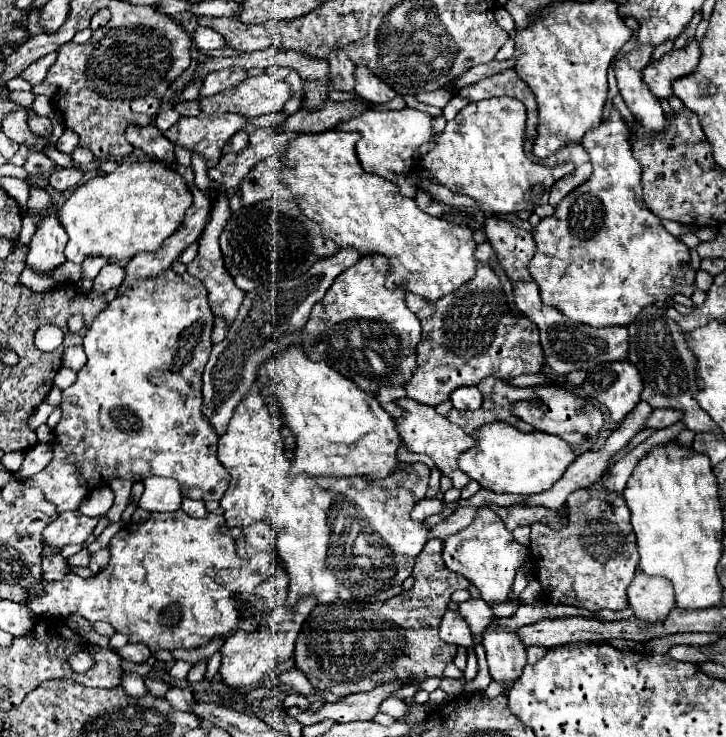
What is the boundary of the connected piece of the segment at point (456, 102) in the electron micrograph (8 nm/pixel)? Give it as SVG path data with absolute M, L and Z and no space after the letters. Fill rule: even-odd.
M454 95L442 109L442 115L447 121L453 120L456 117L456 114L468 104L469 102L466 98L460 98L460 96Z

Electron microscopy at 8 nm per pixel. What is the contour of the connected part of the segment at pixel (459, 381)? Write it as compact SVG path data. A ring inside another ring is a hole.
M478 264L478 272L472 282L462 286L454 294L440 298L436 304L428 304L416 294L406 294L406 306L422 322L422 338L418 342L418 368L406 386L408 398L414 398L420 404L438 406L446 402L456 388L476 386L482 378L494 376L500 380L512 380L520 374L540 372L544 368L544 354L538 342L536 324L532 324L528 318L518 320L506 314L506 298L500 292L502 286L494 270L488 264Z

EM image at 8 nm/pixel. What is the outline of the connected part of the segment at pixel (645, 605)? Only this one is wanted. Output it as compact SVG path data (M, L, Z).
M638 570L628 586L628 604L636 620L644 624L662 622L674 608L672 582L660 576L646 576Z

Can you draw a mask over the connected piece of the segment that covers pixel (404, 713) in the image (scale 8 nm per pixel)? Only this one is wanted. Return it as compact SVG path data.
M386 698L384 702L382 702L382 712L386 712L386 714L390 714L392 718L396 718L396 720L400 720L400 718L408 718L410 716L410 704L404 704L402 700L398 700L398 698Z

